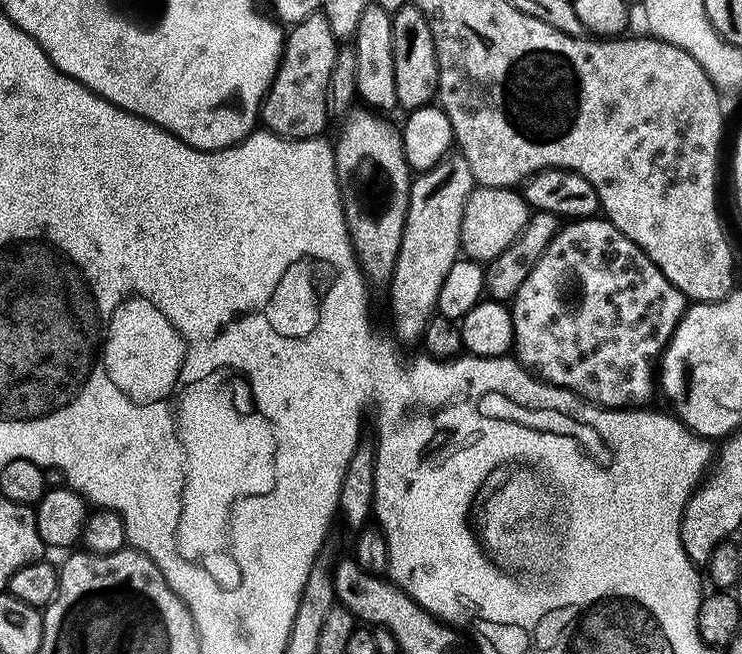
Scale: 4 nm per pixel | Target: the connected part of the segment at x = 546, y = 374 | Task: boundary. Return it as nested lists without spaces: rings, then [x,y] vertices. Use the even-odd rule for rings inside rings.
[[[589,218],[587,220],[574,220],[565,223],[557,231],[555,238],[546,246],[542,258],[538,258],[536,265],[530,270],[530,278],[518,286],[518,294],[510,301],[512,321],[514,322],[514,356],[520,365],[539,380],[553,384],[559,388],[570,390],[576,396],[600,408],[639,408],[649,403],[648,399],[658,388],[658,380],[654,375],[660,354],[668,345],[669,338],[674,334],[678,322],[684,316],[686,297],[650,262],[650,258],[636,245],[622,230],[618,230],[607,218]]]

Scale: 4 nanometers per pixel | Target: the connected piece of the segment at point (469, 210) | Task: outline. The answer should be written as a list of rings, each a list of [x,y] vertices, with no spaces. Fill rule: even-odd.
[[[473,187],[470,198],[462,210],[460,251],[469,260],[487,262],[498,258],[506,246],[510,246],[523,234],[528,225],[530,209],[523,195],[516,188]]]

